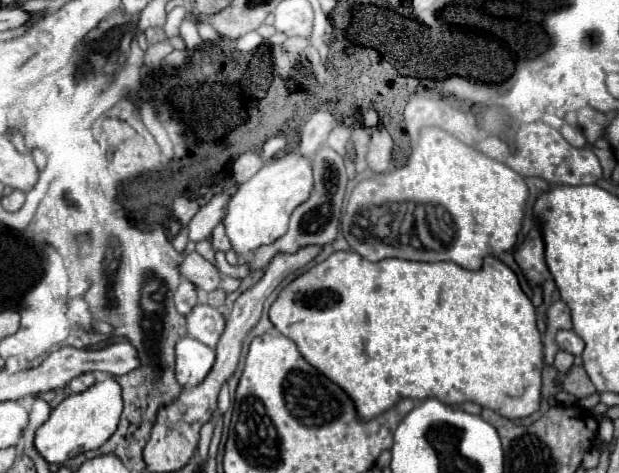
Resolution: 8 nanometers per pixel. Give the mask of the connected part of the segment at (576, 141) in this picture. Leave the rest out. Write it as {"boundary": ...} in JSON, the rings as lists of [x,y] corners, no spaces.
{"boundary":[[[563,124],[561,134],[563,134],[563,138],[565,138],[565,140],[567,140],[571,146],[575,146],[575,148],[583,148],[583,146],[587,146],[587,140],[585,140],[583,132],[581,132],[579,128],[575,128],[575,126]]]}

